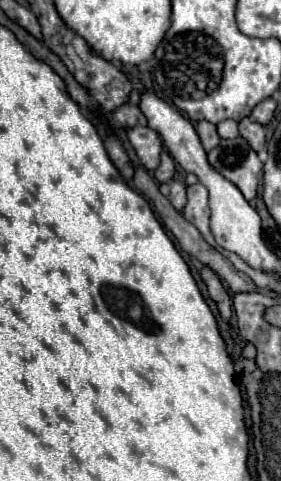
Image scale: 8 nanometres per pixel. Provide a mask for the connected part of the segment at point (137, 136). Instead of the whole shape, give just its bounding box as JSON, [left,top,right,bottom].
[128,127,164,171]

